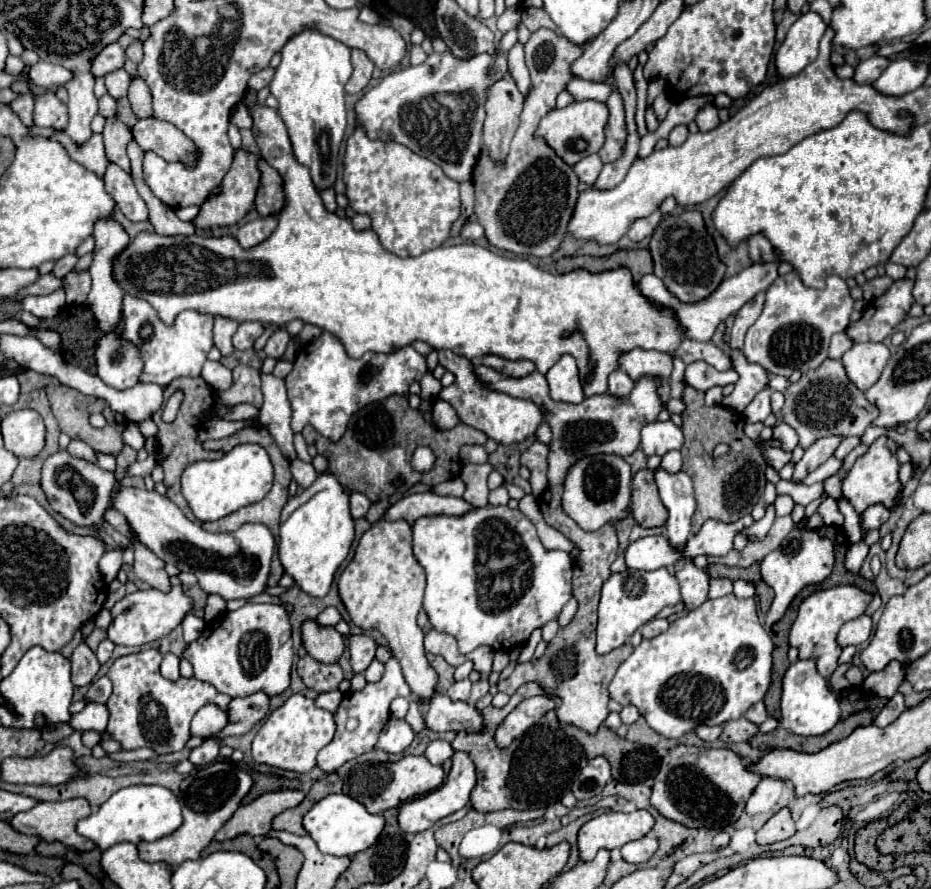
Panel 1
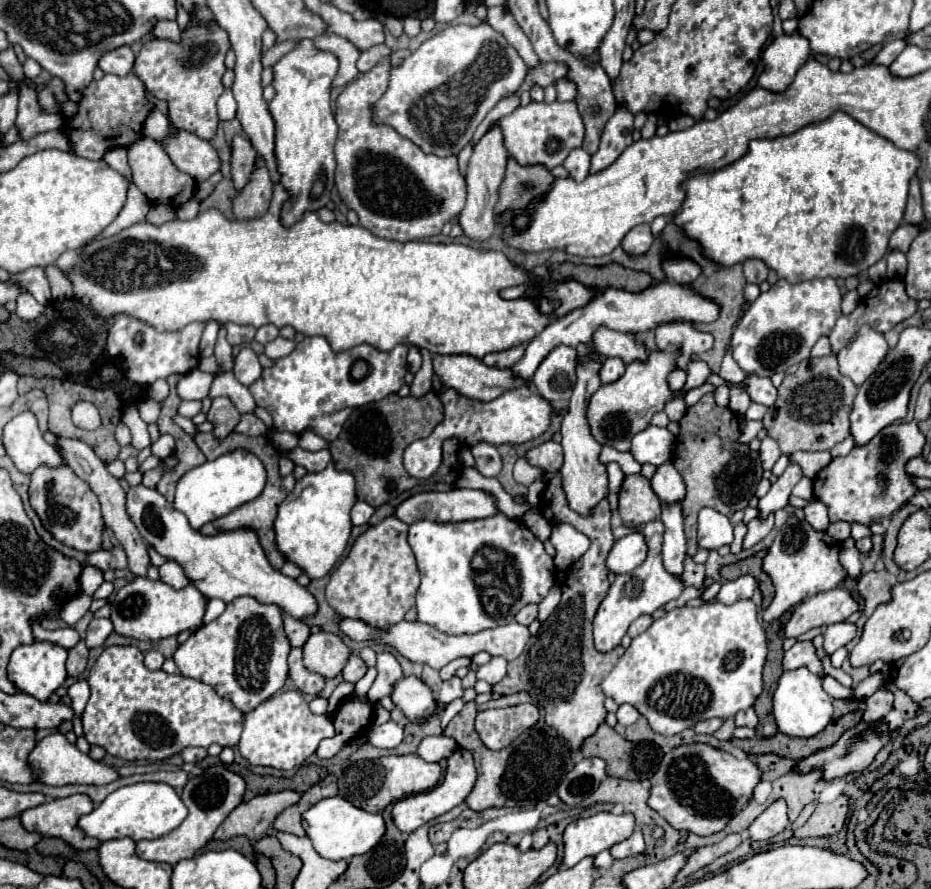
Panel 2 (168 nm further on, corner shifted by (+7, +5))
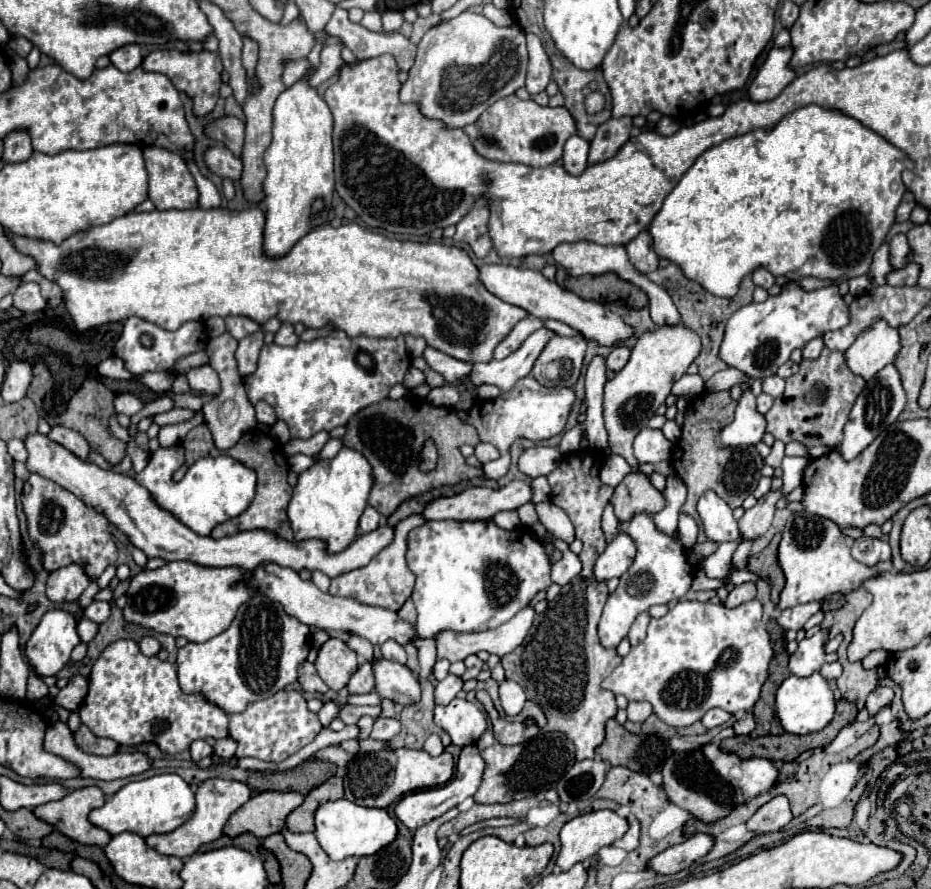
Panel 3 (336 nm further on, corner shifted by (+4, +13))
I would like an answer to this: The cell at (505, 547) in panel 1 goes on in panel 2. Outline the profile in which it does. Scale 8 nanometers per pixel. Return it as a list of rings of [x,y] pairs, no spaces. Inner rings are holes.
[[[504,513],[462,523],[416,521],[410,525],[408,545],[412,547],[422,579],[416,595],[418,621],[448,635],[470,635],[482,629],[506,625],[528,603],[540,603],[554,585],[554,561],[544,551],[544,545],[522,525],[522,521],[508,519]]]

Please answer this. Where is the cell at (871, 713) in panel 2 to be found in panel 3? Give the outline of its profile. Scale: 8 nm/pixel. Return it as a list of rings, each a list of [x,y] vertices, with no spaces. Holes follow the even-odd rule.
[[[879,685],[879,687],[877,687],[875,691],[871,691],[869,697],[867,697],[867,711],[869,711],[869,715],[875,715],[881,707],[889,705],[891,699],[893,699],[893,689]]]

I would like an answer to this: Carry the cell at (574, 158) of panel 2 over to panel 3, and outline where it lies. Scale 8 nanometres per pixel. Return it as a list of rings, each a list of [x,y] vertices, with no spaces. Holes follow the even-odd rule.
[[[579,135],[569,137],[563,151],[563,167],[571,175],[581,175],[587,169],[587,153],[589,153],[589,143],[585,139],[581,139]]]

